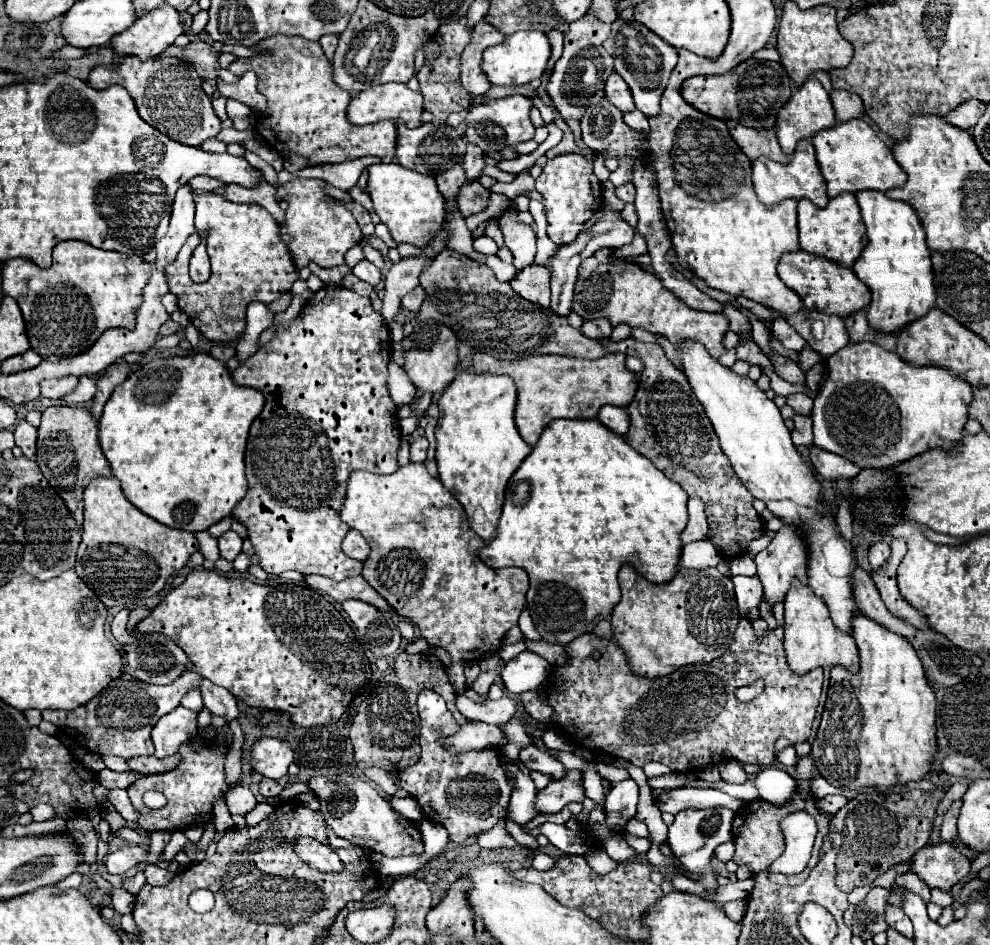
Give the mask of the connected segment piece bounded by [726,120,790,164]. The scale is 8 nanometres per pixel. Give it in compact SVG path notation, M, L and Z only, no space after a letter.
M728 120L726 124L728 124L728 130L730 130L732 138L738 142L742 152L750 160L756 160L758 156L768 156L770 160L776 160L776 162L782 162L782 164L786 164L790 160L790 156L786 156L780 150L780 144L778 144L774 128L770 128L770 130L766 130L766 128L764 130L756 130L756 128L742 126L736 120Z

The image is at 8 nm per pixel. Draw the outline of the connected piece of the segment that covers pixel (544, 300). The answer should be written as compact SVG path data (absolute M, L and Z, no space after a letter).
M526 266L510 280L514 292L542 308L550 306L550 270L546 266Z

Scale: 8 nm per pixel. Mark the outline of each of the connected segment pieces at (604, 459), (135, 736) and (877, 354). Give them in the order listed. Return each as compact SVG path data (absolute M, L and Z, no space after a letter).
M570 418L552 420L544 428L544 432L542 432L538 444L534 446L534 450L524 458L520 468L510 478L496 534L494 534L494 538L490 542L486 542L484 548L478 550L478 558L484 560L484 564L488 564L490 568L504 568L504 566L520 566L520 568L524 568L528 572L528 576L530 576L528 610L532 612L530 616L532 616L532 620L536 624L536 630L542 634L542 638L546 642L568 644L576 636L580 636L584 632L590 632L596 622L600 622L600 620L610 616L612 608L621 599L618 573L622 564L632 564L646 580L656 582L656 584L668 582L676 574L676 564L678 564L680 550L682 550L680 534L682 534L682 530L686 528L686 522L688 522L686 500L688 500L688 496L686 496L686 492L682 490L680 484L676 484L674 480L666 478L658 468L654 468L654 464L650 460L646 460L642 454L634 452L626 444L626 440L622 436L618 436L616 432L610 432L602 422L598 422L598 420L570 420Z
M184 672L176 682L168 686L152 686L142 680L134 680L130 674L122 674L120 678L112 680L98 696L94 696L88 704L76 708L76 710L44 710L42 718L58 726L66 736L72 736L72 740L84 748L88 748L94 754L112 754L122 758L132 756L150 756L154 754L154 746L150 740L150 730L156 724L158 718L180 706L182 696L192 690L200 688L202 674L198 672Z
M850 342L846 348L838 350L836 354L832 354L828 360L828 382L824 384L824 390L818 392L816 400L814 400L814 408L812 408L812 420L814 420L814 446L834 452L838 456L848 458L850 462L858 464L860 468L886 468L886 466L898 466L900 462L910 460L912 456L918 456L930 448L950 448L952 442L958 442L964 434L964 424L968 420L968 404L972 402L972 386L962 380L958 374L954 374L952 370L940 368L940 366L912 366L908 362L904 362L896 352L884 350L880 344L876 342Z

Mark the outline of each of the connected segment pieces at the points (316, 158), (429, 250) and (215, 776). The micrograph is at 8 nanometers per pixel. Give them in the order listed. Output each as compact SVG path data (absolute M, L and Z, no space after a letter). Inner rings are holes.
M272 36L266 40L260 40L254 44L254 54L252 58L236 58L228 70L234 74L242 76L248 68L252 68L258 74L258 92L262 92L268 100L268 116L260 120L258 132L260 136L278 150L278 142L286 146L288 154L298 154L306 156L310 164L328 164L328 162L346 162L346 160L356 160L362 156L380 156L384 162L392 162L396 154L396 122L384 120L384 122L374 122L374 124L364 124L356 126L348 120L346 108L352 100L352 94L346 92L344 88L338 88L332 78L332 62L326 58L322 52L322 46L318 42L306 40L302 36Z
M440 230L434 240L424 248L422 256L418 258L402 258L398 264L394 264L390 268L390 272L386 274L386 294L382 300L382 320L386 322L386 326L394 324L400 312L400 302L402 298L414 290L418 286L418 276L422 272L422 268L440 252L444 250L444 240L448 238L446 230Z
M204 736L202 742L198 742L196 746L190 742L190 744L184 744L178 750L182 760L174 770L164 772L164 774L140 776L134 784L130 784L128 786L128 796L130 796L130 802L132 802L134 810L138 812L138 822L136 822L138 828L142 828L146 832L156 832L156 830L176 832L176 830L188 830L192 826L204 826L206 822L210 822L216 798L220 794L224 794L226 790L240 784L240 780L234 782L234 784L226 782L224 762L226 762L226 756L230 752L230 746L232 744L222 744L218 736ZM150 790L162 792L166 796L168 802L166 802L164 808L152 810L142 802L142 796Z

